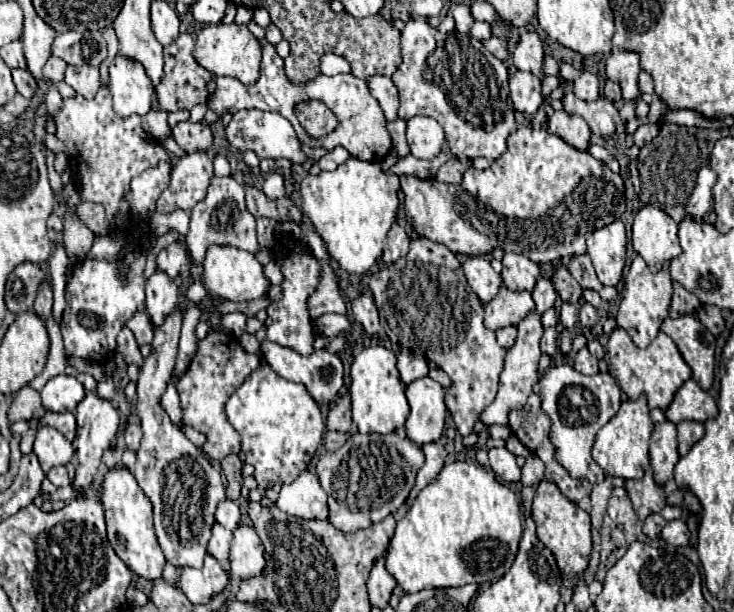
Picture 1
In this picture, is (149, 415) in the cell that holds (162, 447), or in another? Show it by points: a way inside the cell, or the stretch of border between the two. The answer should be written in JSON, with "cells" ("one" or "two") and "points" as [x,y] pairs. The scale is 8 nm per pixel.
{"cells":"one","points":[[149,432]]}

